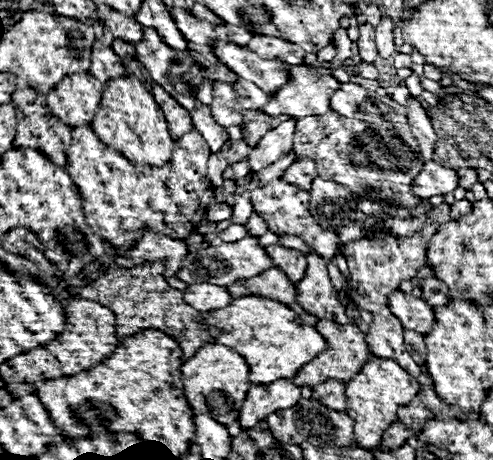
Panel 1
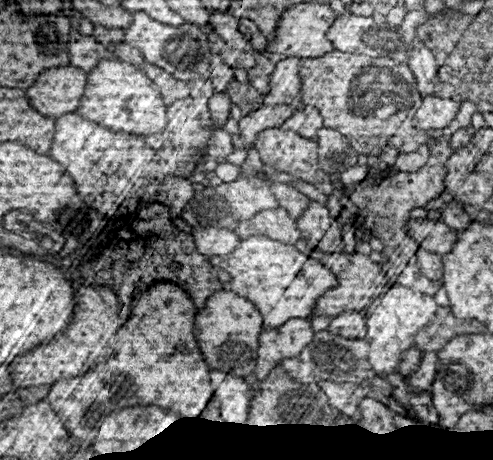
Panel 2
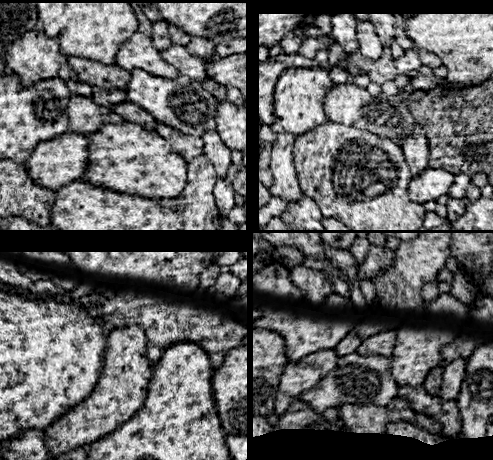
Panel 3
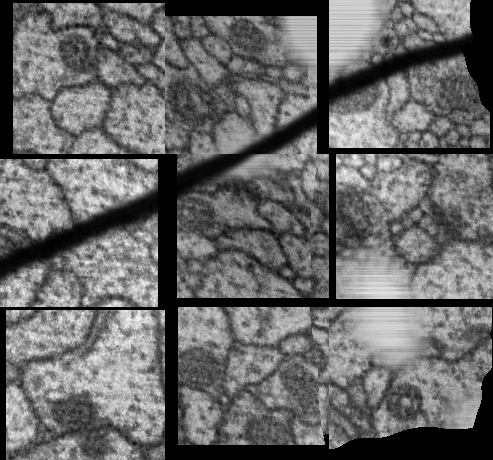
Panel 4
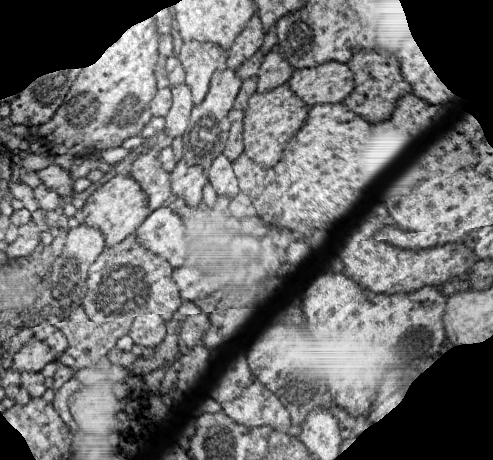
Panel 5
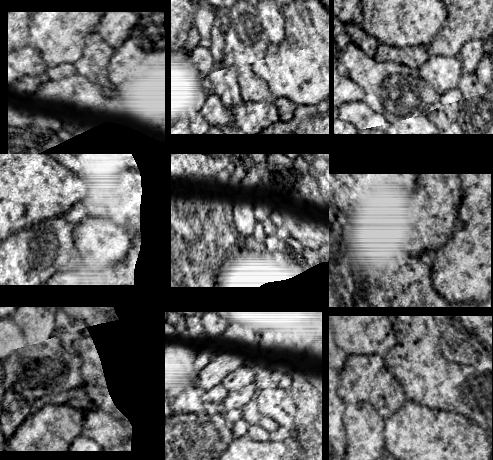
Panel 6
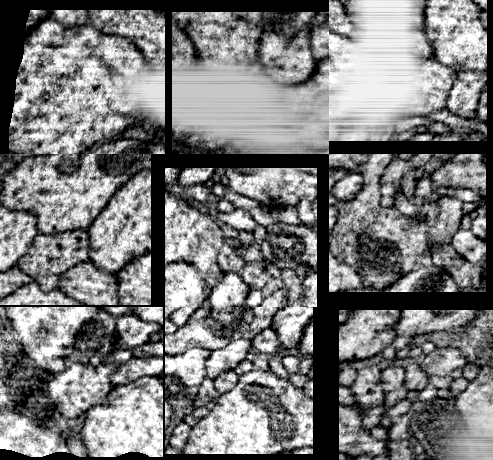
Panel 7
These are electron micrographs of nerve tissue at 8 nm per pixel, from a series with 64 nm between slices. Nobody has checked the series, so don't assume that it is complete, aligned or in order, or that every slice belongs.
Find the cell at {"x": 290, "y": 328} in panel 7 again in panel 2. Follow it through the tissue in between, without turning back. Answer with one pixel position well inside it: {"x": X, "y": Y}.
{"x": 266, "y": 9}

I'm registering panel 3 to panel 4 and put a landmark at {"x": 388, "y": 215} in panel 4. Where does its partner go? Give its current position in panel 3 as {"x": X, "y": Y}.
{"x": 424, "y": 285}

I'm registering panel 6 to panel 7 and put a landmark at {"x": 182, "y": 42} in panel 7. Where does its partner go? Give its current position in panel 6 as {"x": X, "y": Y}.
{"x": 449, "y": 229}

